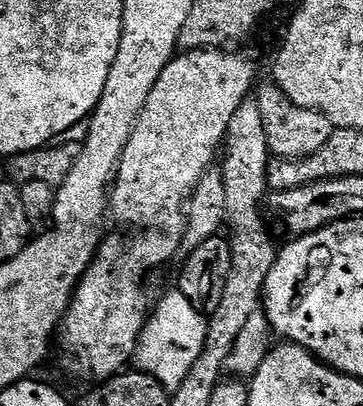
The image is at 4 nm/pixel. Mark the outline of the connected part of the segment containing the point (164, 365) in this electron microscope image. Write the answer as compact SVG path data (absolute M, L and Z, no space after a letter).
M172 288L157 306L155 303L144 324L144 331L136 341L135 369L154 376L154 380L158 380L158 384L162 384L165 390L176 390L182 380L186 380L186 372L194 368L194 360L198 360L204 350L207 335L208 323L205 315L199 314L194 304L190 304L190 300L186 300L186 296L182 296L178 288Z

